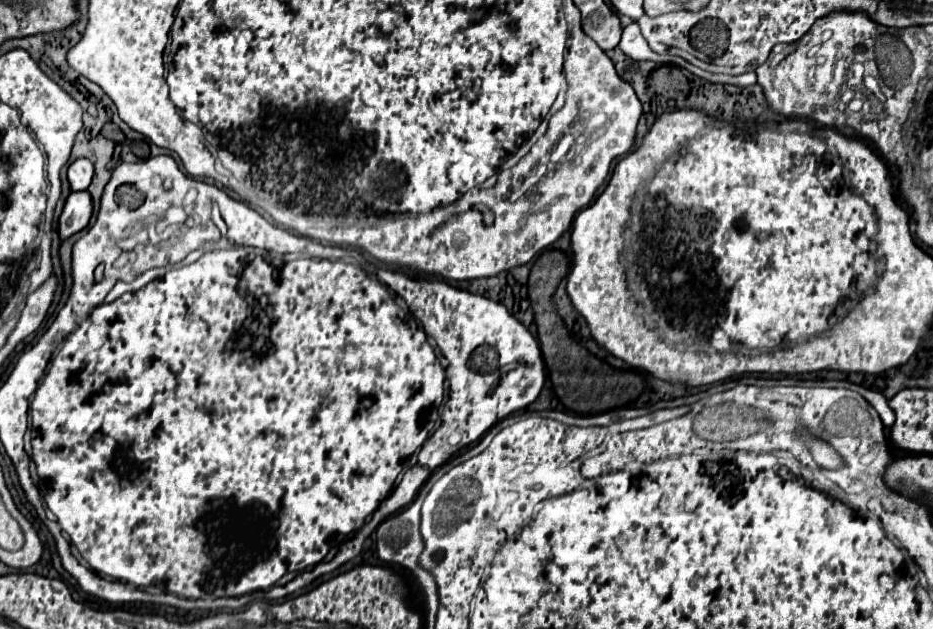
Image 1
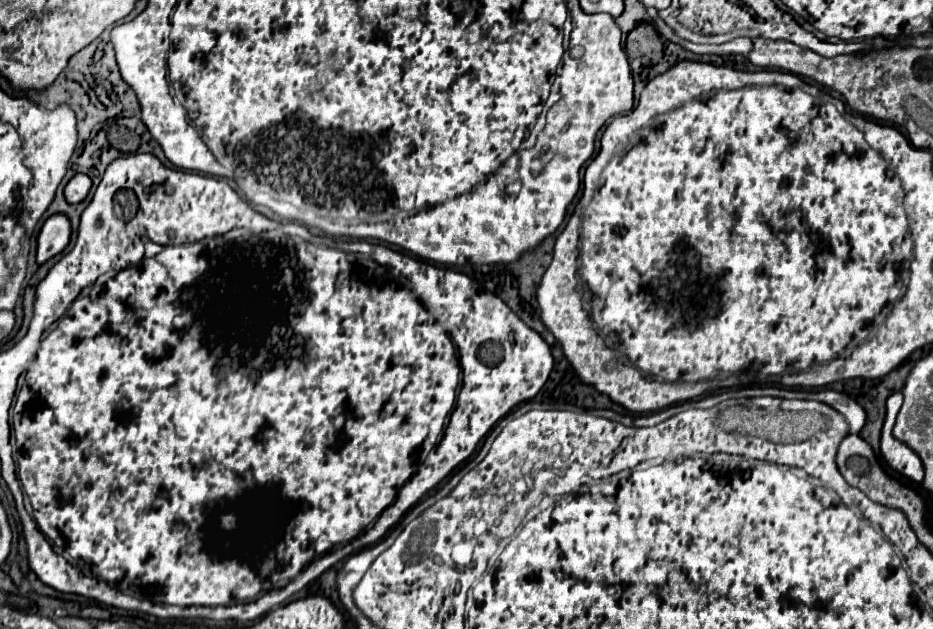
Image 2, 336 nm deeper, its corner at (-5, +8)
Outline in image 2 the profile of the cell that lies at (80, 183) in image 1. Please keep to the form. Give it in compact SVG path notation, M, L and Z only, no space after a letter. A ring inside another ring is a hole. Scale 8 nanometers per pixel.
M76 173L68 181L68 185L64 189L66 201L68 203L80 203L80 201L84 201L86 195L88 195L88 191L90 191L90 187L92 187L92 179L86 173Z

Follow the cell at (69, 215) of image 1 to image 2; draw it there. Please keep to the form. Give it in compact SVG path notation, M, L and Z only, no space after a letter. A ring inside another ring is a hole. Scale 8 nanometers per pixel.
M54 213L52 217L48 217L38 235L38 265L64 251L70 243L70 235L72 225L64 213Z

